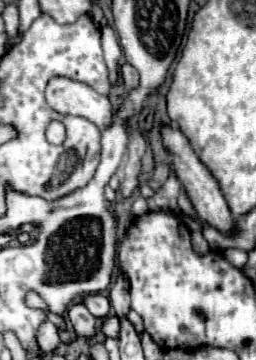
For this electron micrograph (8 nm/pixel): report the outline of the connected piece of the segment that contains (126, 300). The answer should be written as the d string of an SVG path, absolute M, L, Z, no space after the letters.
M122 273L112 281L110 303L114 307L114 313L120 315L120 317L124 317L130 309L130 283Z

